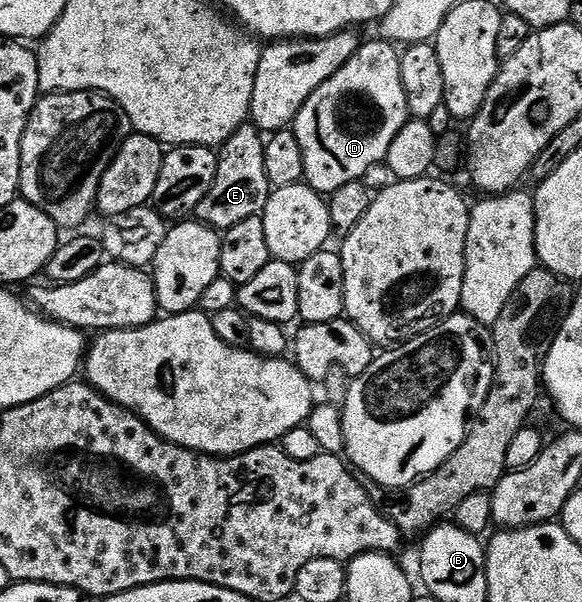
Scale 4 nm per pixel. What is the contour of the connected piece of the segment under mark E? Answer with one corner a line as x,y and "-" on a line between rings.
245,124
229,136
223,145
218,147
219,163
217,176
213,180
213,188
197,204
193,212
198,221
204,222
214,230
225,231
233,228
233,224
241,224
241,220
258,218
263,213
267,198
273,187
269,184
269,176
265,176
264,135
253,124

